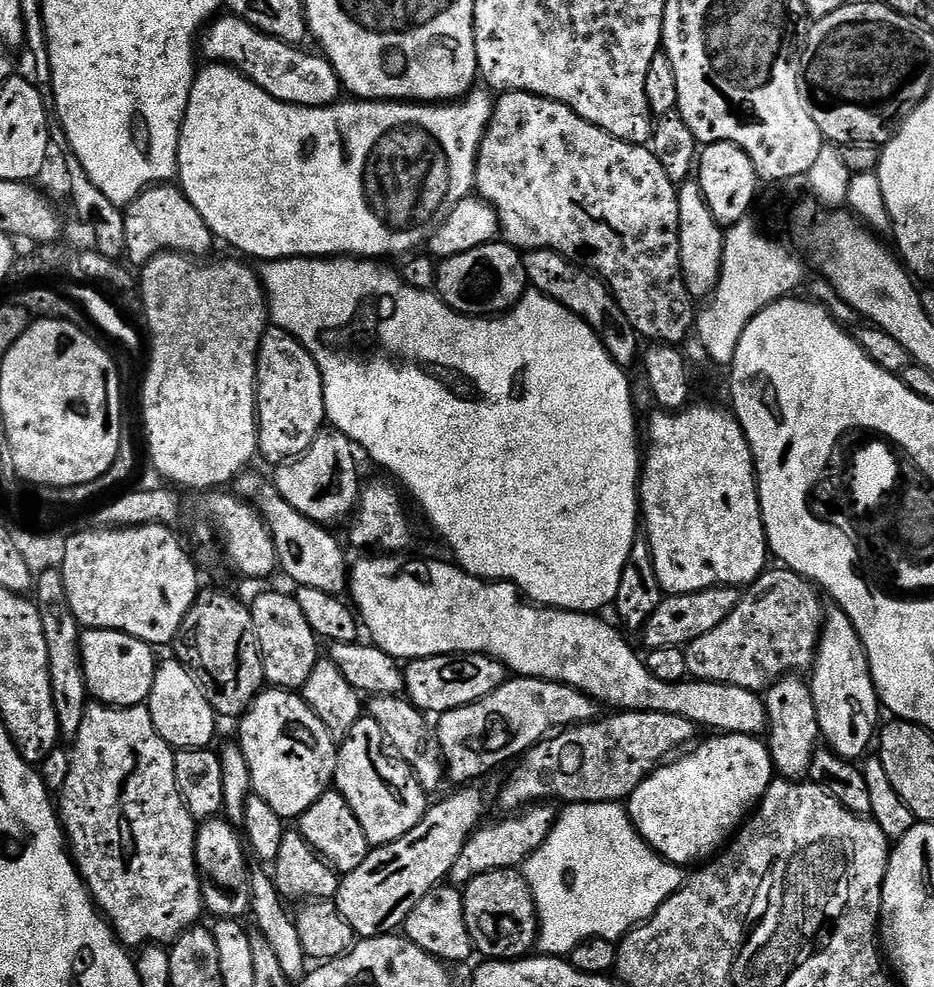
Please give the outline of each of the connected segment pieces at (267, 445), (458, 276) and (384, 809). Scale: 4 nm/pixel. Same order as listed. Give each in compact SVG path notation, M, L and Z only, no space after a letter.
M272 326L260 343L256 367L256 421L261 457L279 466L289 463L312 445L326 424L324 387L318 362L289 332Z
M503 242L483 244L466 254L447 257L438 268L438 295L464 316L491 318L509 312L529 291L523 255Z
M361 718L354 730L350 730L348 737L339 745L336 753L334 788L342 794L342 798L346 798L346 802L350 802L350 810L354 810L354 818L358 818L369 845L372 846L389 844L414 830L414 826L418 826L418 822L430 807L429 797L416 781L410 766L401 756L396 755L386 734L382 734L382 726L378 726L378 722L370 718Z

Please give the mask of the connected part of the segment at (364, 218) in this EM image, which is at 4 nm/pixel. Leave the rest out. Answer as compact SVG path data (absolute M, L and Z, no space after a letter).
M208 62L197 71L182 122L176 159L178 187L184 191L186 198L190 198L190 206L194 206L198 214L202 214L202 222L210 226L213 237L217 241L225 240L230 247L237 248L241 257L253 256L254 259L260 260L259 262L294 258L403 257L423 249L430 239L429 233L437 227L441 217L452 212L458 202L473 195L476 183L476 155L492 122L494 100L491 95L487 96L487 91L484 92L473 90L455 102L393 102L352 98L349 99L349 104L337 102L327 104L325 108L303 108L297 104L283 104L280 100L275 100L253 80L247 80L237 68Z

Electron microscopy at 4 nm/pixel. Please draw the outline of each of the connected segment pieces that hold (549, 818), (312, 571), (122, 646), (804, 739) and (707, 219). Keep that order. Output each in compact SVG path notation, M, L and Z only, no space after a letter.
M537 802L519 814L504 818L508 820L500 820L497 824L485 823L477 828L466 842L466 846L462 846L462 854L458 854L454 866L448 871L448 880L453 885L463 886L478 878L478 874L486 874L490 870L519 869L525 860L529 860L535 854L538 846L546 842L558 815L557 809L552 808L555 807Z
M245 470L240 473L239 476L236 477L234 481L234 492L235 495L239 496L242 500L247 500L248 503L253 504L257 510L260 511L260 516L263 520L268 524L268 529L272 532L272 537L274 538L274 550L276 551L276 562L279 568L279 571L282 573L285 572L286 575L289 576L290 579L293 580L293 585L302 587L302 588L317 588L318 590L326 590L326 594L330 594L331 596L340 596L341 594L348 592L348 574L349 569L344 568L344 548L339 544L338 541L335 540L334 537L331 536L329 529L322 524L316 524L310 518L306 518L302 514L298 514L298 510L294 510L294 506L290 506L290 502L286 502L286 498L282 498L278 494L278 490L276 489L275 483L271 479L263 480L262 477L259 476L258 473L252 472L253 470Z
M105 628L87 629L80 637L80 657L84 659L84 674L91 699L113 708L133 708L135 704L144 704L154 686L154 674L158 663L158 656L152 652L155 652L153 645L125 632L111 632Z
M786 674L762 696L764 708L768 712L766 743L772 753L772 766L785 780L804 780L807 777L812 756L821 739L812 689L807 679L800 679L804 678Z
M695 178L685 180L678 188L678 246L680 272L684 275L686 290L693 301L700 302L711 297L712 291L718 286L722 274L724 234L725 229L720 227L714 214L710 214L710 206L706 206L700 181Z

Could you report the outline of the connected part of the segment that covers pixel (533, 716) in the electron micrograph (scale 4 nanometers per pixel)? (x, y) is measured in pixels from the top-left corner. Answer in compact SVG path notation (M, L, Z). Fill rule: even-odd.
M533 676L505 679L504 684L498 686L498 690L491 692L486 698L449 712L439 713L437 720L440 721L435 721L434 731L436 741L440 743L440 754L444 757L447 779L453 780L456 786L476 782L479 776L494 771L499 764L504 764L507 760L512 762L523 756L529 748L533 748L549 734L571 728L573 724L586 724L590 720L597 719L596 708L598 709L597 701L592 697L565 684L535 680Z

